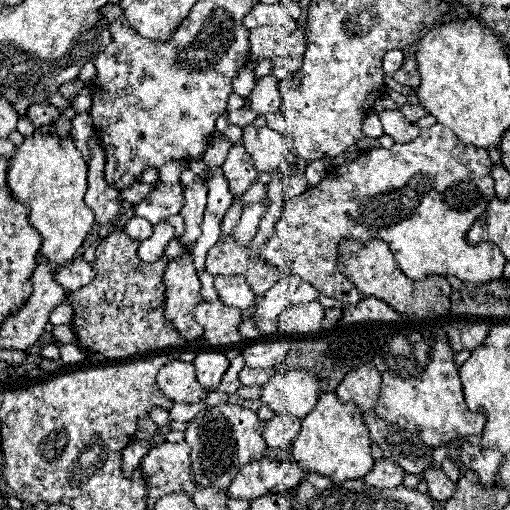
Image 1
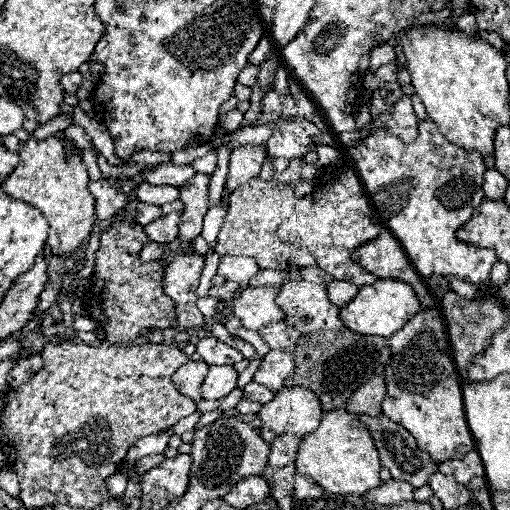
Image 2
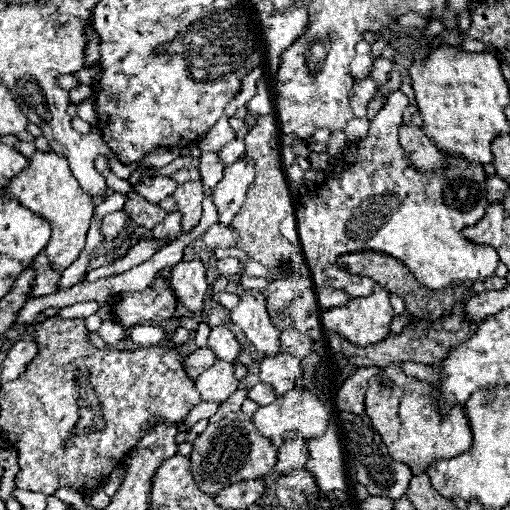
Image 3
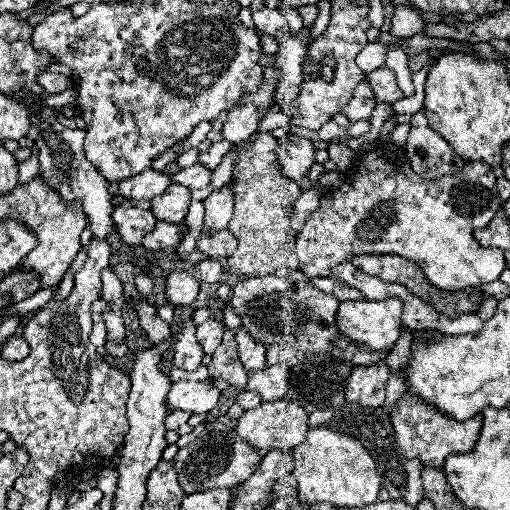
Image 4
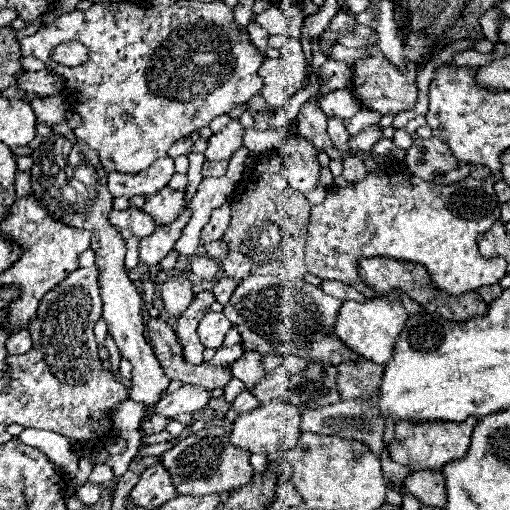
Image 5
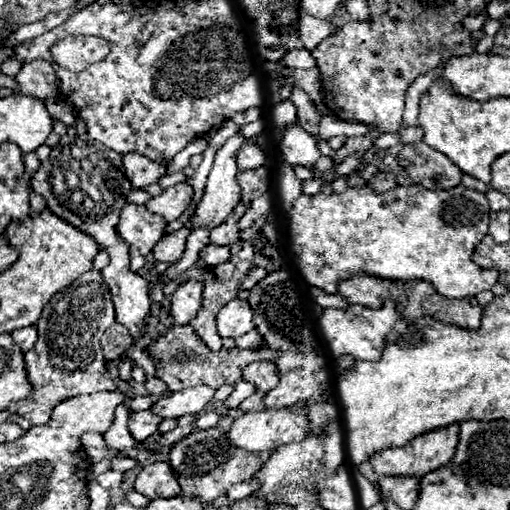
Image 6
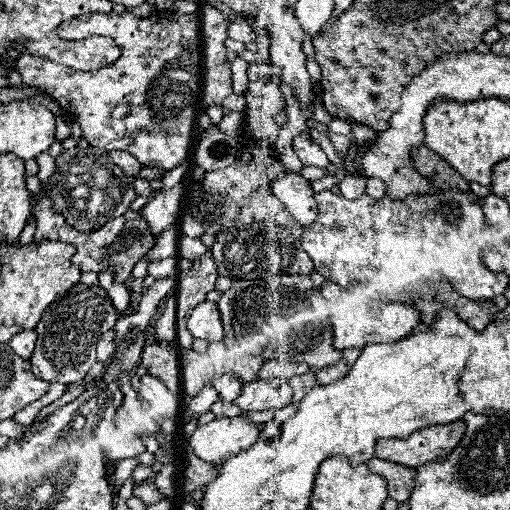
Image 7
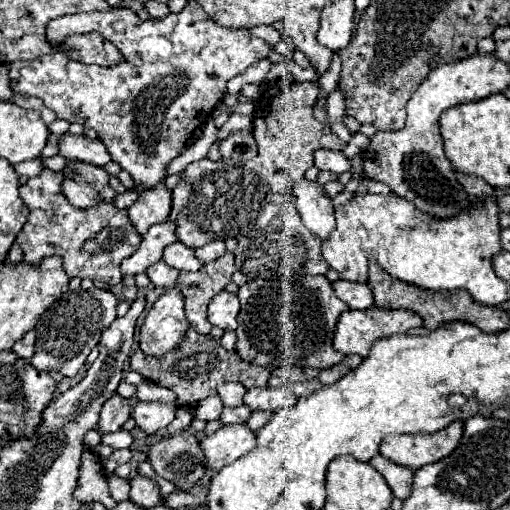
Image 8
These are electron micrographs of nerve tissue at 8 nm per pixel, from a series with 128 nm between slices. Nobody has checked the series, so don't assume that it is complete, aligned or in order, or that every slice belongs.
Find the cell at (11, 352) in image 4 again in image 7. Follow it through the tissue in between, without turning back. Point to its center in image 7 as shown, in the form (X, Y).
(23, 345)

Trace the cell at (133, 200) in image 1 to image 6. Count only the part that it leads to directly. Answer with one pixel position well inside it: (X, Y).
(251, 158)

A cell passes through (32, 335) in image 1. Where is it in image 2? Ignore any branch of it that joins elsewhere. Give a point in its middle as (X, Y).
(19, 306)

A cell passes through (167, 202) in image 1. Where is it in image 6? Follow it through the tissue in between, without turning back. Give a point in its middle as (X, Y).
(140, 170)

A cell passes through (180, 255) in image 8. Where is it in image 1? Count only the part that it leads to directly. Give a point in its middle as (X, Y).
(234, 291)

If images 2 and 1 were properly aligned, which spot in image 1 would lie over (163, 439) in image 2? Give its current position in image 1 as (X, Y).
(156, 428)

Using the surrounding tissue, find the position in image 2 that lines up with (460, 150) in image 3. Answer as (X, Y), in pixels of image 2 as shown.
(462, 151)

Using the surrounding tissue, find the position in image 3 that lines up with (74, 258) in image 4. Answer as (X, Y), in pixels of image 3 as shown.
(81, 256)

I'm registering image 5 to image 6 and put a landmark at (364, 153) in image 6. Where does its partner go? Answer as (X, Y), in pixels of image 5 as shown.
(381, 148)

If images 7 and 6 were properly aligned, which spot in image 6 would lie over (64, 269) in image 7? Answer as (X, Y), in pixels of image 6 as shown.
(69, 264)

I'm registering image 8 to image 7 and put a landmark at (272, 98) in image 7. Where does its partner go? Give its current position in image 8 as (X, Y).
(296, 96)

